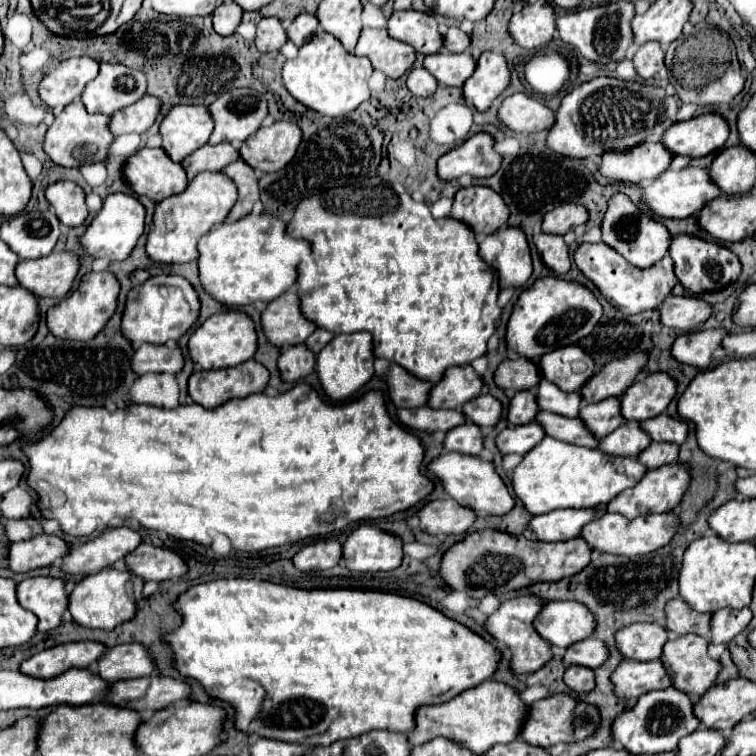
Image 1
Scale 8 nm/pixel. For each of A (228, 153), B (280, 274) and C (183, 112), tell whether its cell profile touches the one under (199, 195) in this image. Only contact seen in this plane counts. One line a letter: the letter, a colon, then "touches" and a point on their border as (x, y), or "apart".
A: touches (204, 171)
B: touches (204, 235)
C: apart

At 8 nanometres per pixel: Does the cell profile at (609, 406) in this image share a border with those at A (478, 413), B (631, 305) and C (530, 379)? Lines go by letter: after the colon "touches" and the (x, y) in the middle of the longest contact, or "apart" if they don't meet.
A: apart
B: apart
C: apart

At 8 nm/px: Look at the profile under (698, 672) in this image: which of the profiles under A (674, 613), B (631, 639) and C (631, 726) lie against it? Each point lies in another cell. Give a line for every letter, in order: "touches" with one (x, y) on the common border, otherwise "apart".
A: touches (691, 633)
B: touches (662, 647)
C: touches (682, 692)

